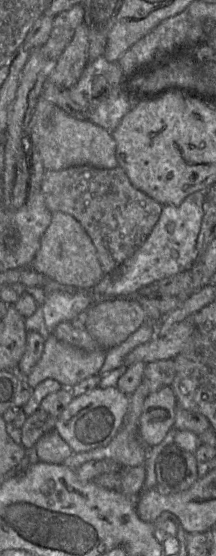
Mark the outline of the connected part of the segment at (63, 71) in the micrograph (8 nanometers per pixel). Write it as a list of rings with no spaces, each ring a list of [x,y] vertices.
[[[82,23],[64,52],[57,60],[54,70],[49,74],[48,80],[57,86],[70,89],[80,79],[88,63],[88,29]]]

